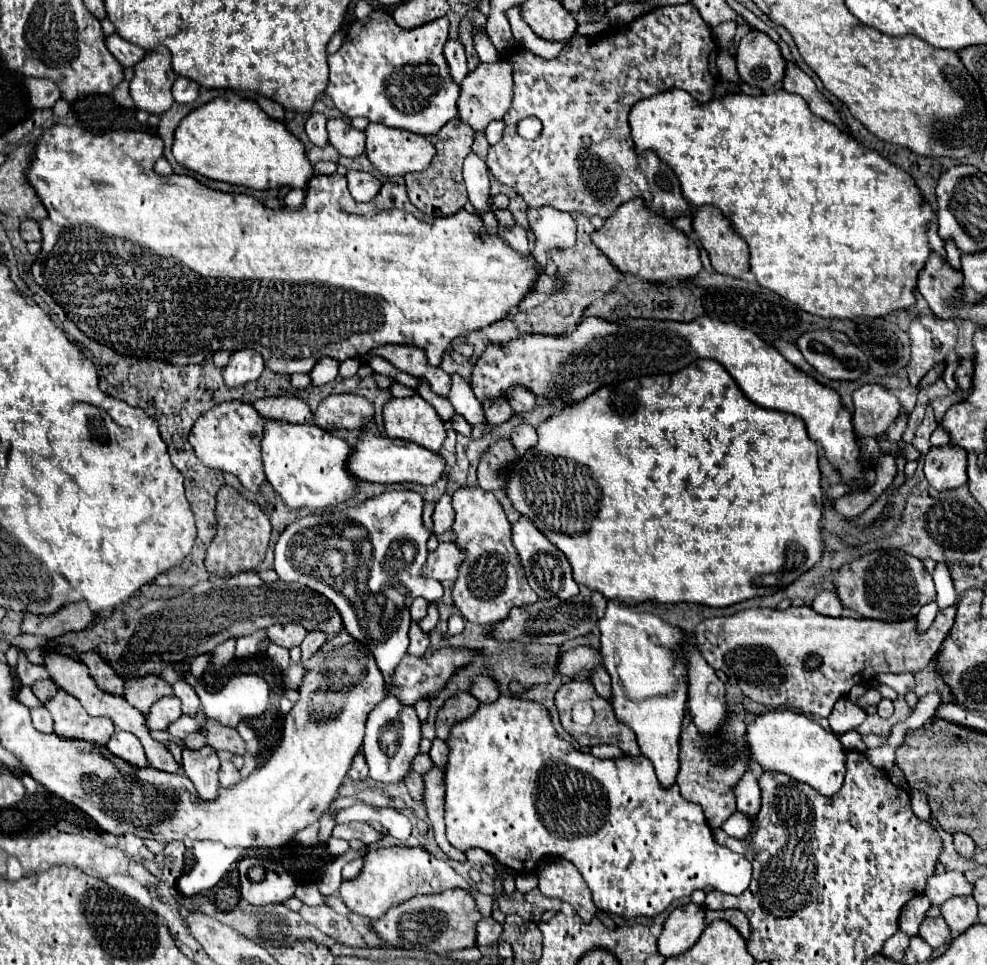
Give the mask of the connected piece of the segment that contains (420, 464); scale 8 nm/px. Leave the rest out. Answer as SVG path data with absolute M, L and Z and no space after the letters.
M362 433L358 445L354 447L352 455L352 475L360 481L374 481L374 483L418 483L418 485L434 485L438 483L446 473L446 461L416 443L402 441L402 439L390 439L390 437L378 437L372 433Z

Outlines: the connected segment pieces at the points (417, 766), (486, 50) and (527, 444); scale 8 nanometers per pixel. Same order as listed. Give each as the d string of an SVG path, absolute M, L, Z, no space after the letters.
M416 755L416 759L412 761L412 769L416 771L416 773L426 773L428 769L432 769L434 767L434 763L432 763L432 759L430 759L430 755Z
M484 29L472 31L472 43L474 43L474 49L483 63L494 63L500 59L498 52L494 51L494 47L492 47L488 35L484 33Z
M520 423L518 427L514 427L512 443L514 443L514 447L516 447L516 451L518 451L520 455L524 455L524 451L528 451L530 447L534 447L536 441L538 441L536 429L534 429L530 423Z

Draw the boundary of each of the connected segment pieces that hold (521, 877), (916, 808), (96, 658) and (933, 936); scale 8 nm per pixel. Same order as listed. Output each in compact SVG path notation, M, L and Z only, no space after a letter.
M517 874L515 877L516 890L527 893L538 885L538 879L534 874Z
M912 791L912 811L918 819L930 821L930 809L926 805L926 795L920 791Z
M88 651L80 654L80 659L88 665L90 675L94 677L94 681L98 683L98 687L104 687L110 693L122 695L122 687L124 687L124 679L120 679L116 675L116 671L110 667L110 663L106 663L106 659L102 659L102 655L98 651Z
M932 917L932 919L924 919L922 921L922 925L920 925L920 937L932 949L938 949L938 947L944 947L944 945L950 943L952 933L950 933L950 927L946 925L946 921L942 917Z

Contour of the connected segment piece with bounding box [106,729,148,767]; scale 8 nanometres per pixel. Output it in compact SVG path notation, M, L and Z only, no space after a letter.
M116 729L106 747L110 749L112 755L122 757L122 759L126 759L128 763L132 763L136 767L146 767L148 765L144 749L142 749L142 743L138 741L136 735L130 735L126 731Z

